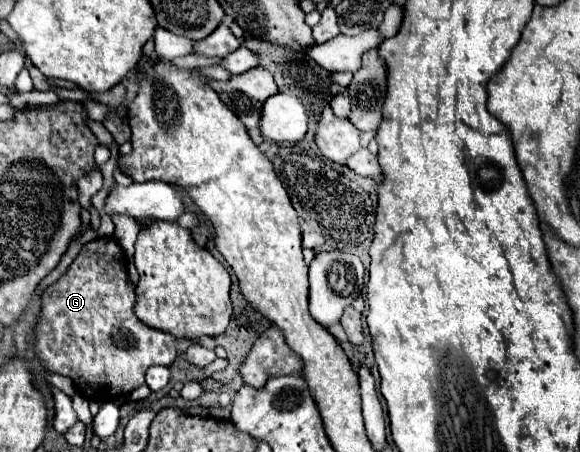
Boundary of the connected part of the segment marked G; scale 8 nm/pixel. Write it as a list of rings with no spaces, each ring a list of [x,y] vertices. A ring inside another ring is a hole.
[[[100,237],[86,245],[72,261],[68,271],[52,283],[42,295],[40,317],[34,327],[34,353],[38,361],[46,367],[46,371],[66,375],[74,381],[80,395],[92,401],[114,401],[116,397],[126,397],[136,387],[144,385],[144,375],[152,365],[166,365],[170,367],[176,359],[174,337],[164,331],[156,331],[144,325],[134,315],[134,285],[130,283],[126,271],[126,257],[122,247],[112,237]]]

